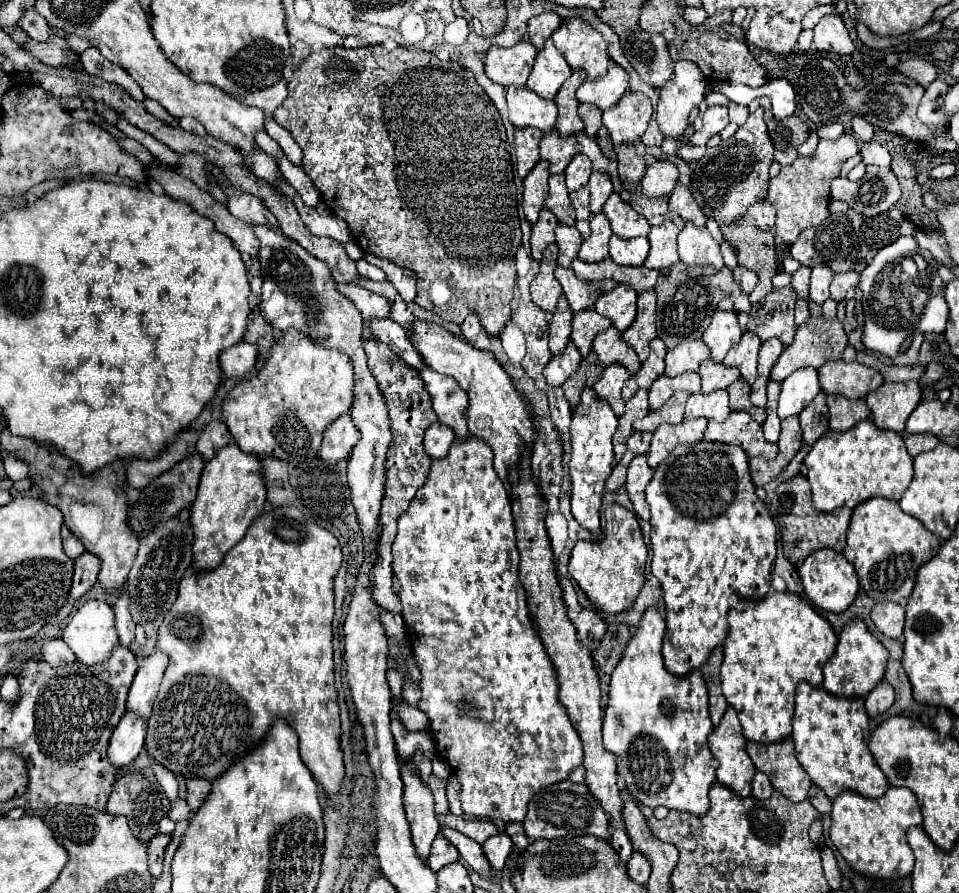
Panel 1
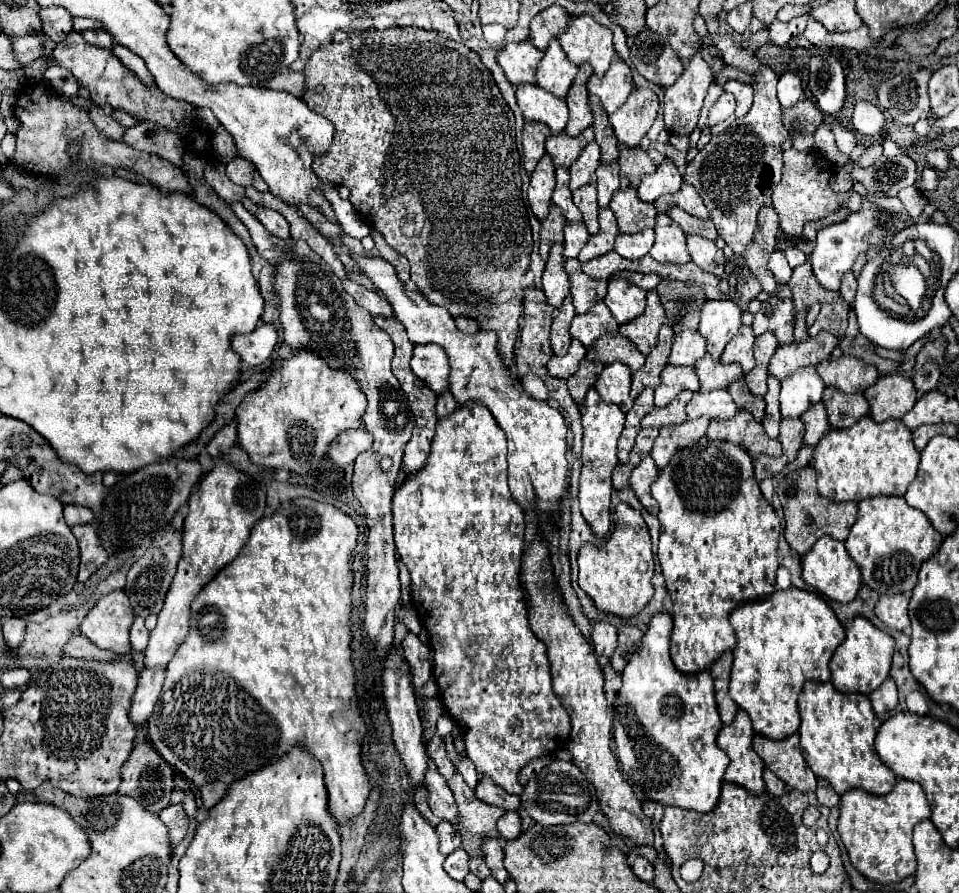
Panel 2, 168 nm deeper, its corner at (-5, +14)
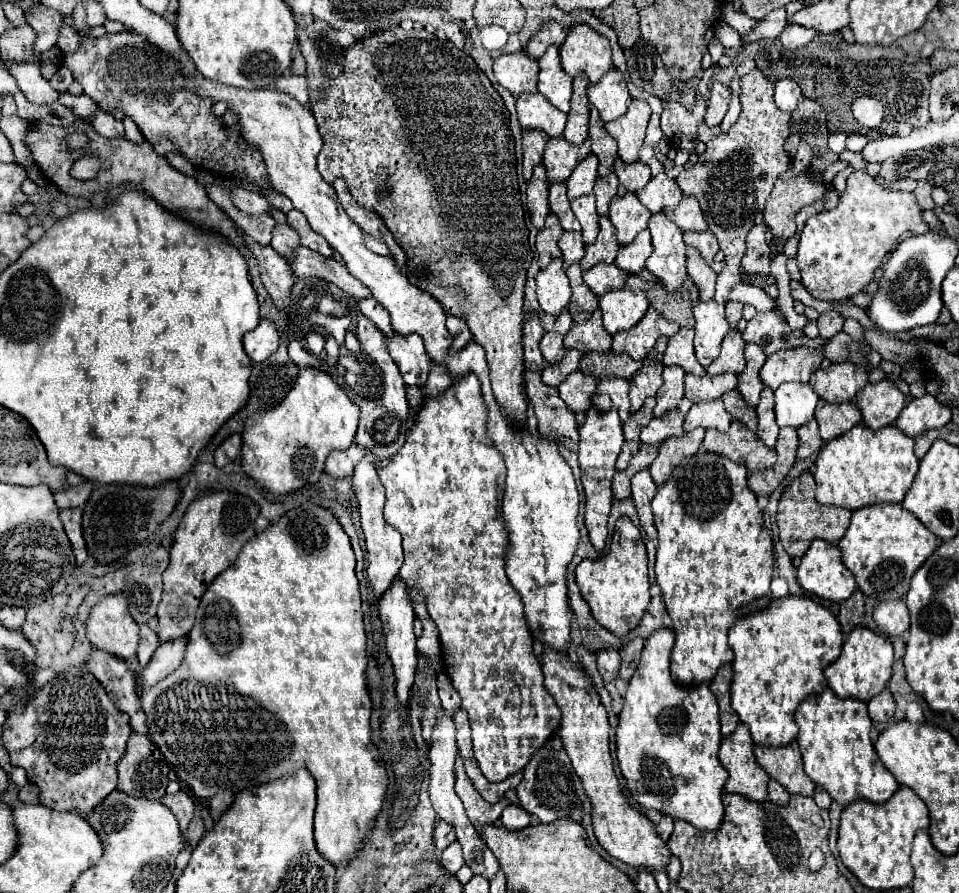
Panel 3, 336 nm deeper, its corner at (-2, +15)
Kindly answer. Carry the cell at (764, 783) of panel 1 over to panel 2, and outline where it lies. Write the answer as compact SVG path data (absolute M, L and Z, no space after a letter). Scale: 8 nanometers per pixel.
M770 769L764 771L764 783L766 783L766 791L772 795L782 795L786 791L786 785Z

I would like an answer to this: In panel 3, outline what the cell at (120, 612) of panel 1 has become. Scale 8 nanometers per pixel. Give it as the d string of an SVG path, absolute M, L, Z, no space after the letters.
M141 624L141 640L139 640L139 648L137 648L137 656L139 656L139 666L141 668L147 666L147 662L151 660L151 656L157 650L159 644L161 642L159 642L157 634L147 624Z

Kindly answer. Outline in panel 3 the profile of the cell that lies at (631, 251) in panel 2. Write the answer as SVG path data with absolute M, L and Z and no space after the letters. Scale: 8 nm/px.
M643 230L635 236L635 240L631 244L619 248L615 266L629 274L639 274L645 268L645 260L651 256L651 252L653 252L651 234L649 234L649 230Z

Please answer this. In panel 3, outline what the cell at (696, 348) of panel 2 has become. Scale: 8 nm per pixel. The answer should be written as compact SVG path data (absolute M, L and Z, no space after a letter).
M679 328L679 332L673 338L669 338L663 364L665 366L677 364L693 376L705 376L705 368L697 362L693 352L693 334L695 332L691 328Z

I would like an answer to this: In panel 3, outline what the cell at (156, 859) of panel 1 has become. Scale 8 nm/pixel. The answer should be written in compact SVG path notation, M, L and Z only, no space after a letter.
M177 792L177 794L165 794L163 798L161 798L161 802L167 806L167 808L171 808L171 812L177 816L177 820L179 820L179 826L181 826L181 830L185 832L187 830L187 826L189 826L189 822L191 822L191 818L193 818L193 810L195 810L195 804L193 804L193 800L185 794L185 792Z

